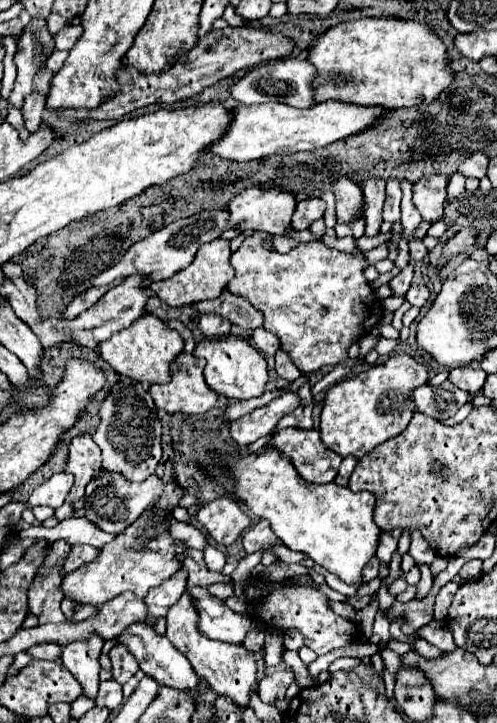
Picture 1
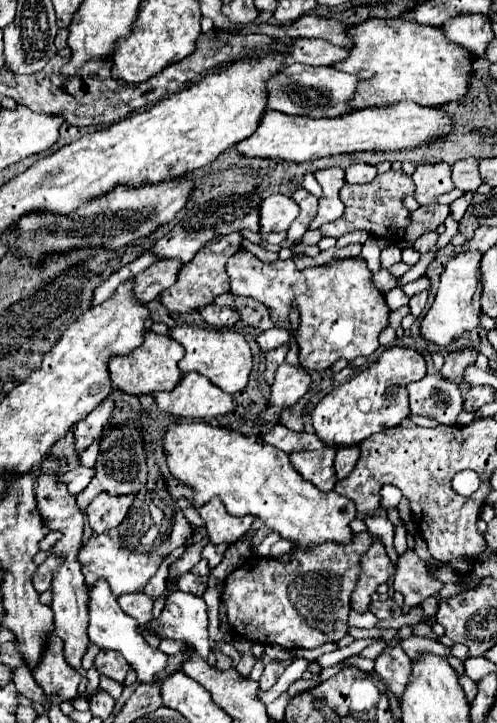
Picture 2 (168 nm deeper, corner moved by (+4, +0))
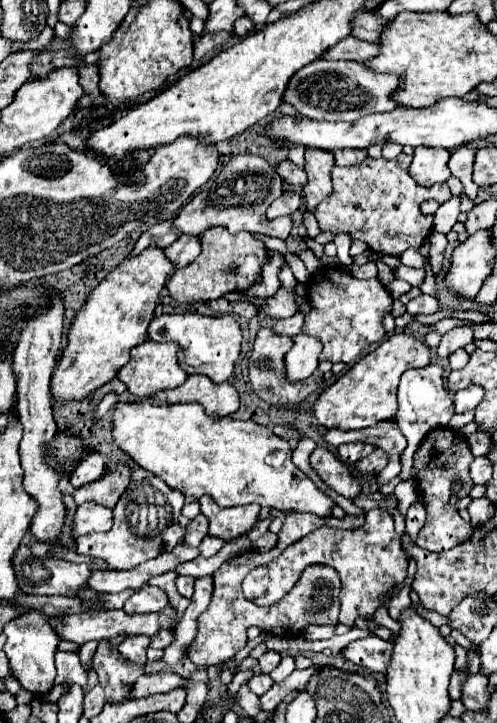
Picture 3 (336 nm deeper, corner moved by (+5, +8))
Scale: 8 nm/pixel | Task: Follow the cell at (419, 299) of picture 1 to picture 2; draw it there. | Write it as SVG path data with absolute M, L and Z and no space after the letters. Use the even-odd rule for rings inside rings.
M419 292L419 294L415 294L415 296L411 298L411 302L409 302L411 314L413 314L415 318L419 318L421 312L423 312L423 308L425 308L425 304L427 304L427 292Z

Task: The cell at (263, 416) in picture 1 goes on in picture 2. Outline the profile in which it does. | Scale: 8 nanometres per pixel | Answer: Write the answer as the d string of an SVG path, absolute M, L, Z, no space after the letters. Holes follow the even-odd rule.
M281 364L275 372L275 382L271 386L271 402L263 410L263 420L269 422L277 418L287 406L295 404L311 384L311 376L307 370L301 366L291 366L291 364Z

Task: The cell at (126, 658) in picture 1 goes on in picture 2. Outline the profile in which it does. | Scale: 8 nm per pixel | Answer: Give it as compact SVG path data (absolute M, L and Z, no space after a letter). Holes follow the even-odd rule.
M101 650L97 656L95 656L95 668L99 670L99 674L123 684L125 680L125 674L127 674L127 660L123 656L119 656L119 652L115 650Z

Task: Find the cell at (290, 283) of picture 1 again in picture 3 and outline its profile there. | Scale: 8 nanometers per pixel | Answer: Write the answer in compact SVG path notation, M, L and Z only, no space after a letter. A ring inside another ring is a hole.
M320 266L308 282L310 312L304 318L302 332L314 334L324 346L320 360L354 362L370 346L380 342L386 332L382 328L384 316L392 310L392 296L378 278L358 280L338 266Z

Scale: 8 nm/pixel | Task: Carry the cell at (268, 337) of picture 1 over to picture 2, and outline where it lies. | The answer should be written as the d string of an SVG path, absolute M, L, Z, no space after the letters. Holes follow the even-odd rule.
M271 328L267 332L263 332L261 336L257 336L257 344L261 346L261 350L273 350L273 348L279 348L283 344L289 342L289 334L287 334L287 328Z

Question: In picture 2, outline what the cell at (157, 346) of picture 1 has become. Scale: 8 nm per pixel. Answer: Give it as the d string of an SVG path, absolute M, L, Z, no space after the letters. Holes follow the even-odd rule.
M147 330L145 342L137 350L133 350L129 356L119 356L109 362L111 380L121 392L131 394L131 396L173 390L179 384L179 380L183 378L183 374L177 366L179 360L183 358L183 354L185 354L185 350L183 350L183 346L179 346L179 342Z

